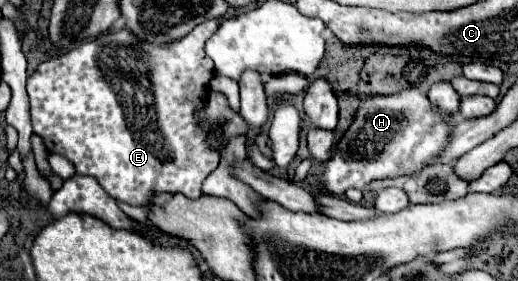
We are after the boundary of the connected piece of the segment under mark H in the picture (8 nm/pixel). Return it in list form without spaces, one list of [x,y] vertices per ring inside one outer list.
[[[408,86],[394,94],[370,94],[364,100],[360,100],[360,106],[356,110],[356,116],[350,124],[350,128],[344,132],[340,142],[336,144],[334,156],[324,164],[322,172],[322,188],[330,196],[342,196],[348,188],[364,190],[372,180],[386,180],[386,178],[400,178],[418,174],[422,168],[434,164],[438,156],[444,152],[452,138],[454,120],[434,106],[430,98],[416,86]]]

